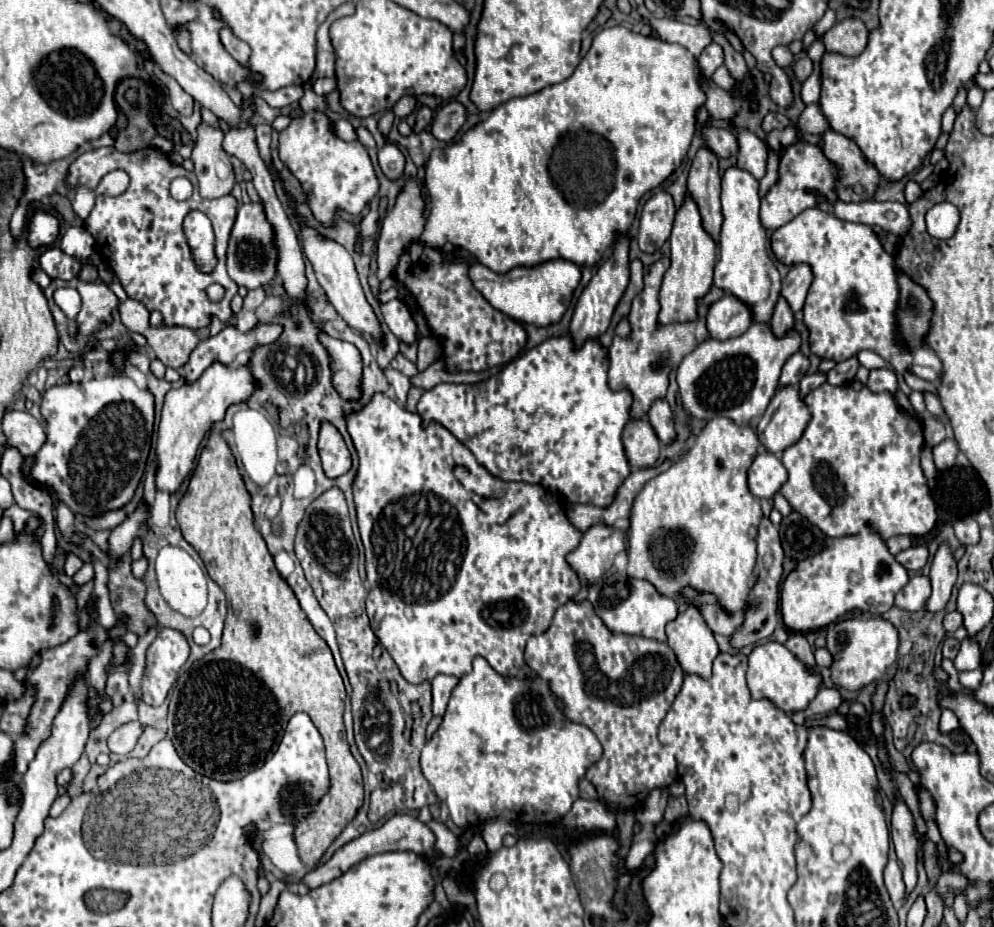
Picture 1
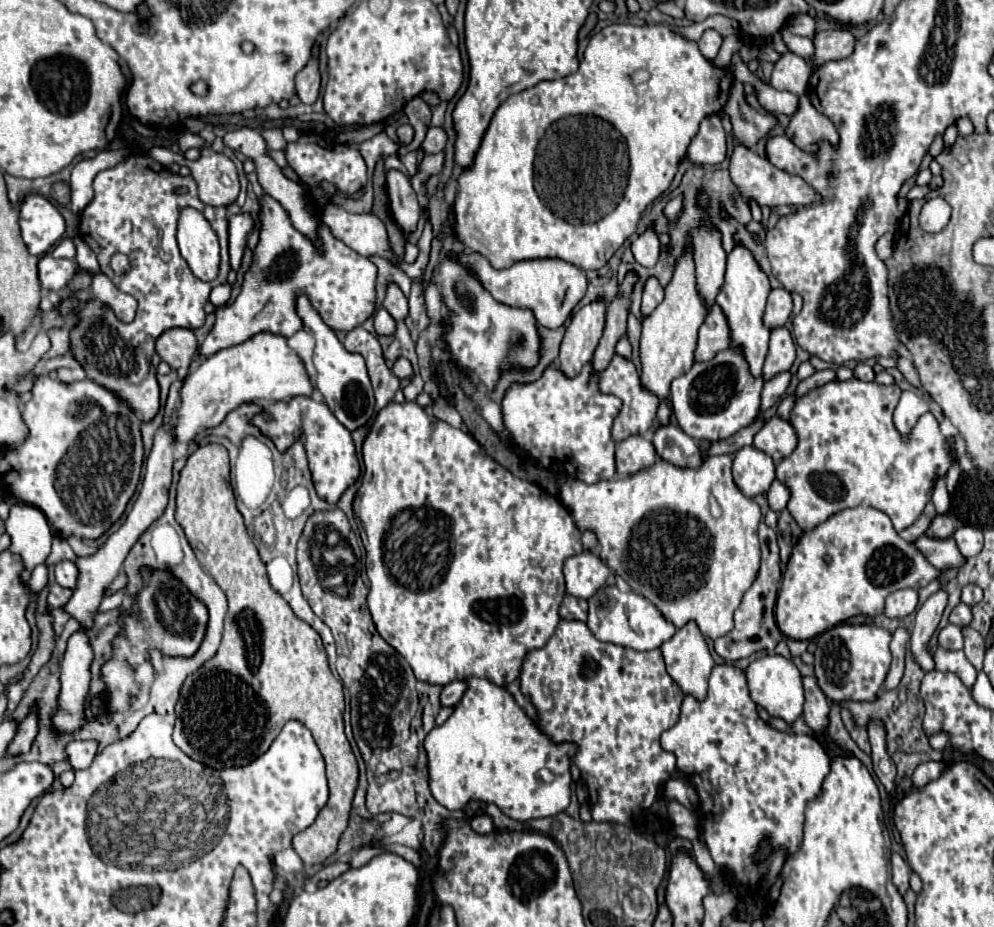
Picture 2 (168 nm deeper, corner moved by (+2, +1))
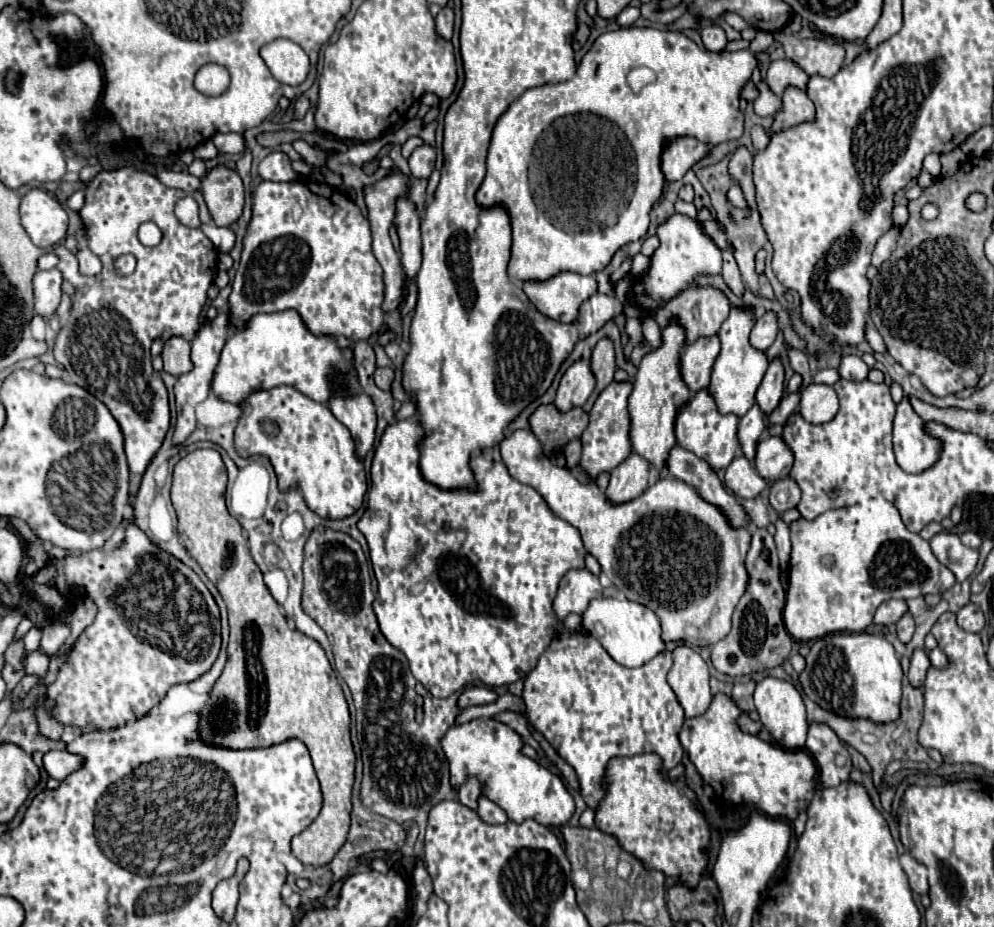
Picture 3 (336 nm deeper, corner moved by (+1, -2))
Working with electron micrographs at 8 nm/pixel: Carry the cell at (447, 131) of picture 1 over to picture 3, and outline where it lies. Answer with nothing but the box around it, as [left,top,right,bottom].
[409,144,435,178]

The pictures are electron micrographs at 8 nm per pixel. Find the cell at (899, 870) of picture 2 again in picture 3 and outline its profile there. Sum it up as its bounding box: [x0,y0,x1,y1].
[899,852,929,894]

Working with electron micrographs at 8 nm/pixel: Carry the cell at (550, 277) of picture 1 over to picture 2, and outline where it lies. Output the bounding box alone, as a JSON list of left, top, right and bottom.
[458,251,586,329]

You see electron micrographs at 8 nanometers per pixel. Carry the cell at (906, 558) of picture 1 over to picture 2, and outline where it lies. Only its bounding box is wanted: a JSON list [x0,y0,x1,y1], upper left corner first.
[916,535,966,571]

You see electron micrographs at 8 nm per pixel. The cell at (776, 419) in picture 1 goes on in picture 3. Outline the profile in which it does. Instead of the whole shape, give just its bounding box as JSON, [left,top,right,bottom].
[755,436,793,482]

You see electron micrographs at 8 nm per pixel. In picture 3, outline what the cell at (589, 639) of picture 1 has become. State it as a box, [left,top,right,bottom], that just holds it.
[521,630,685,810]

